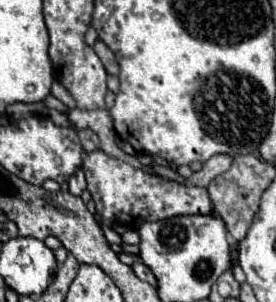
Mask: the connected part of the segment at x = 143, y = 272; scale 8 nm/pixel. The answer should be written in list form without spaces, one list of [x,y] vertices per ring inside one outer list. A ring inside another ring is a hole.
[[[135,262],[131,268],[133,268],[133,272],[135,272],[137,278],[141,278],[141,280],[145,280],[145,282],[149,282],[149,284],[155,286],[155,276],[151,274],[151,270],[147,266],[143,266],[141,262]]]

